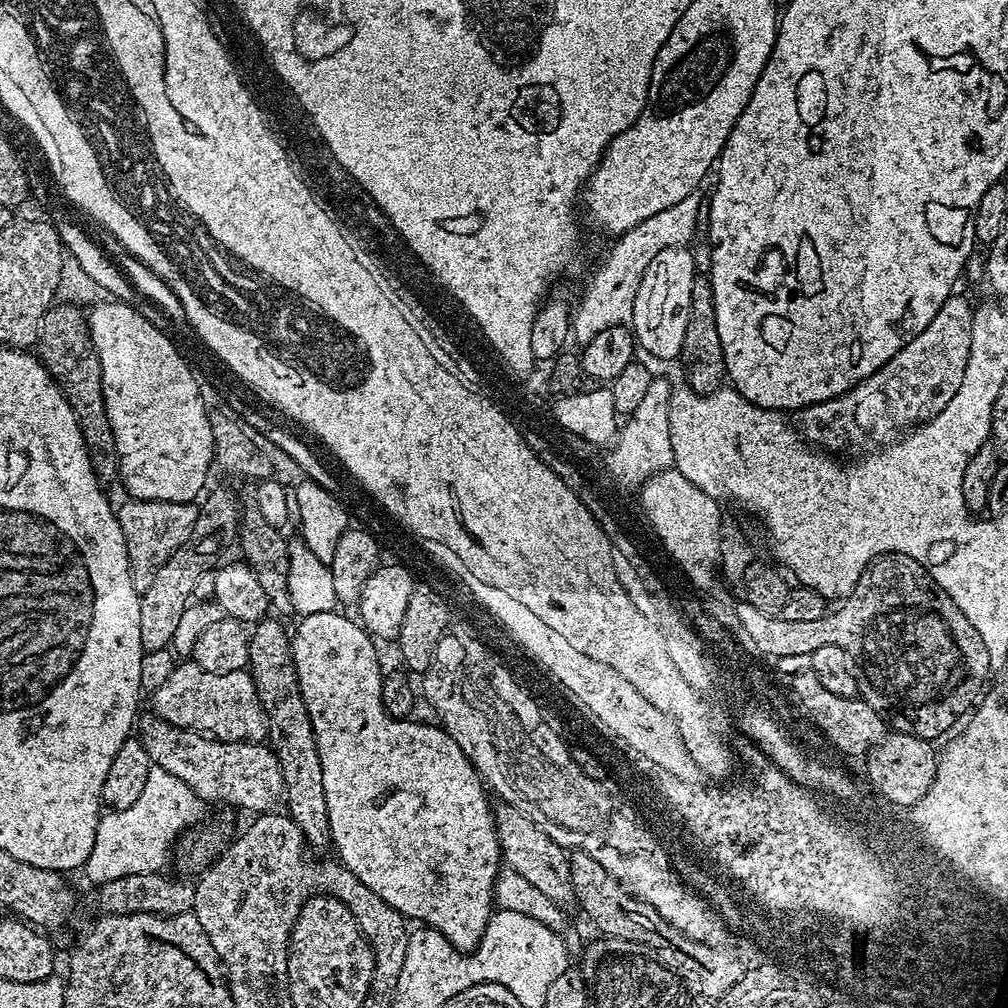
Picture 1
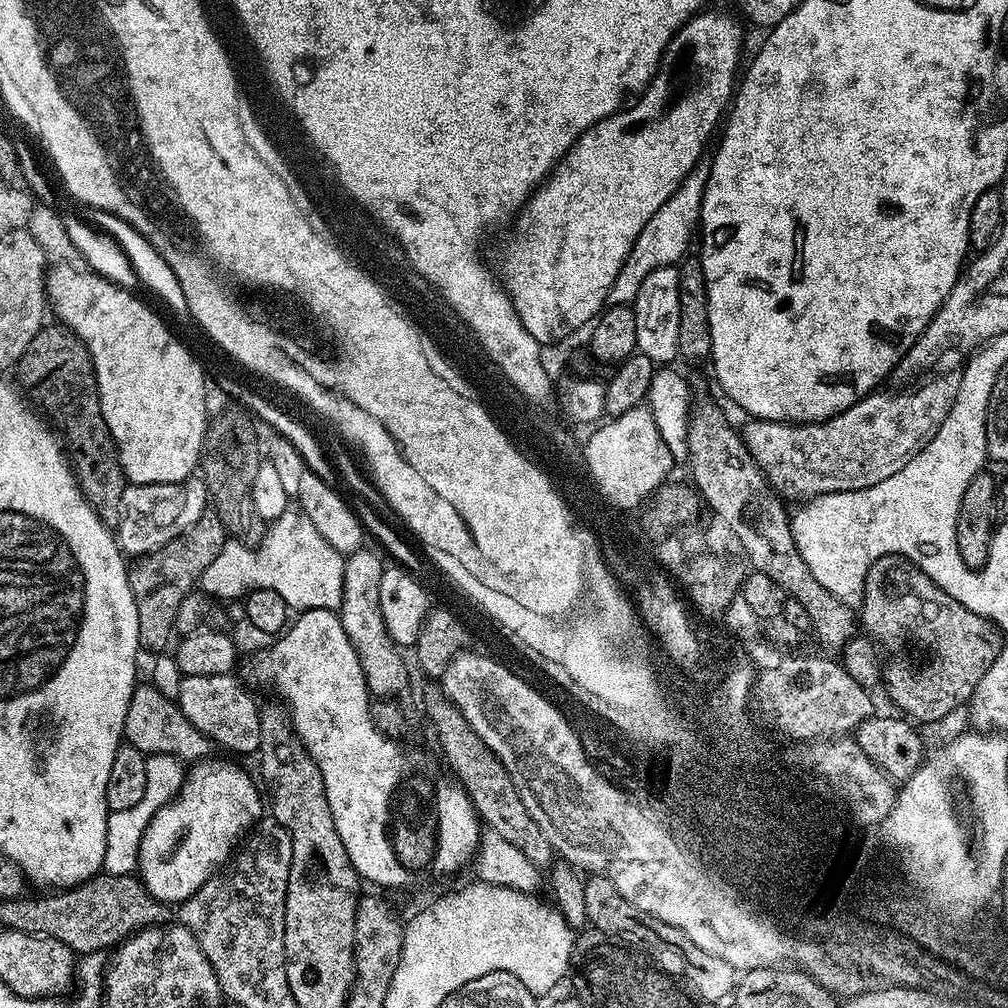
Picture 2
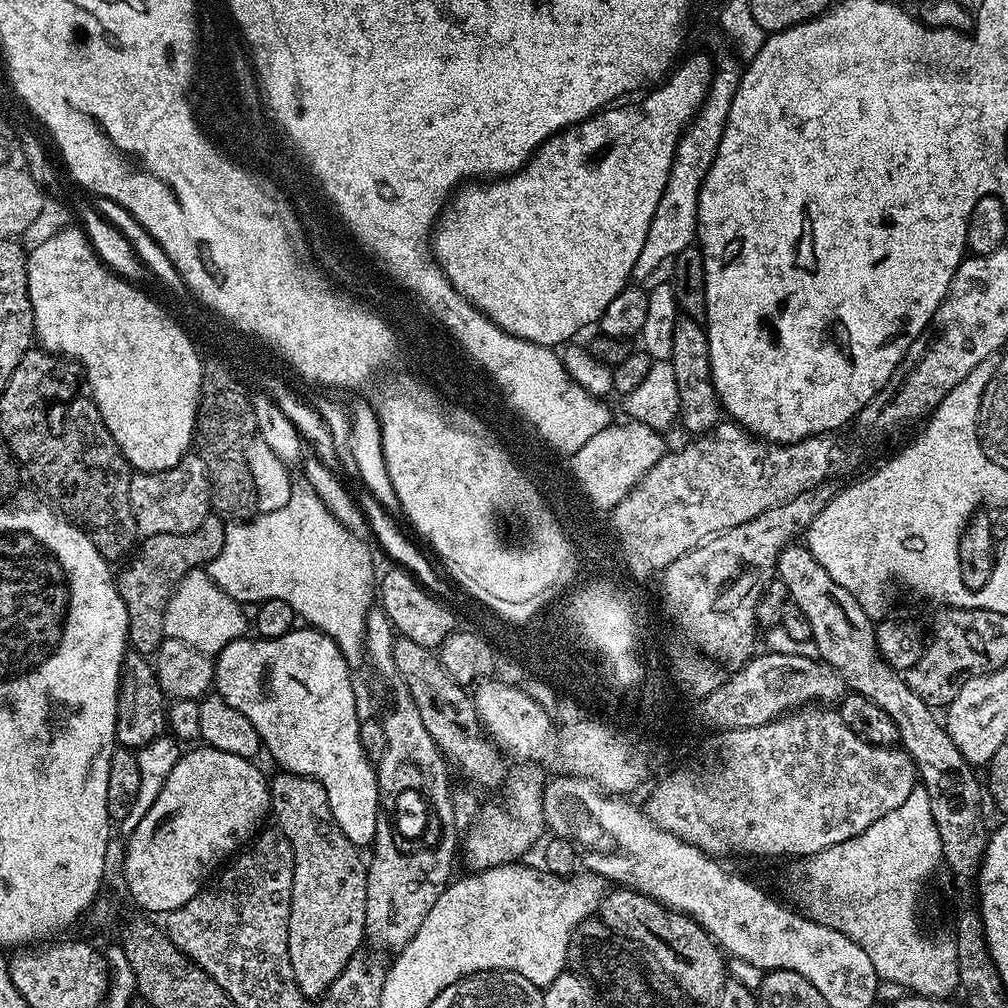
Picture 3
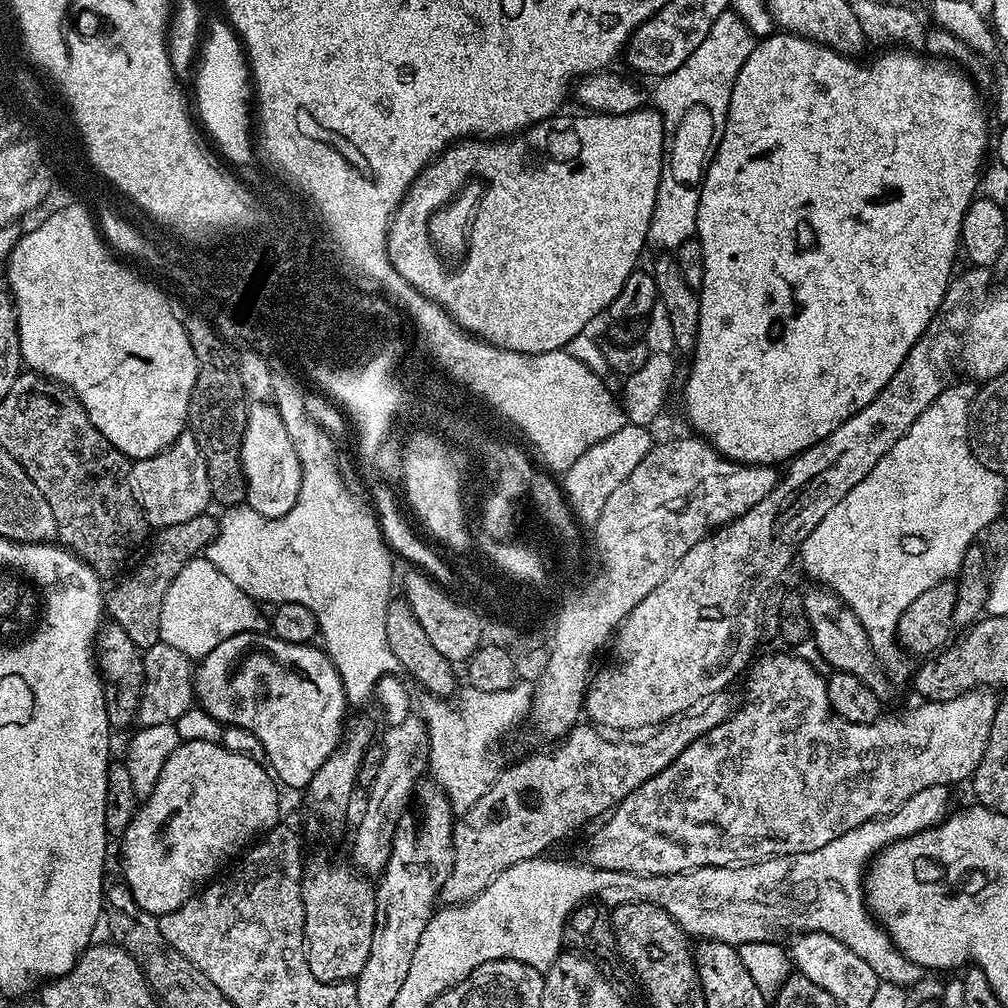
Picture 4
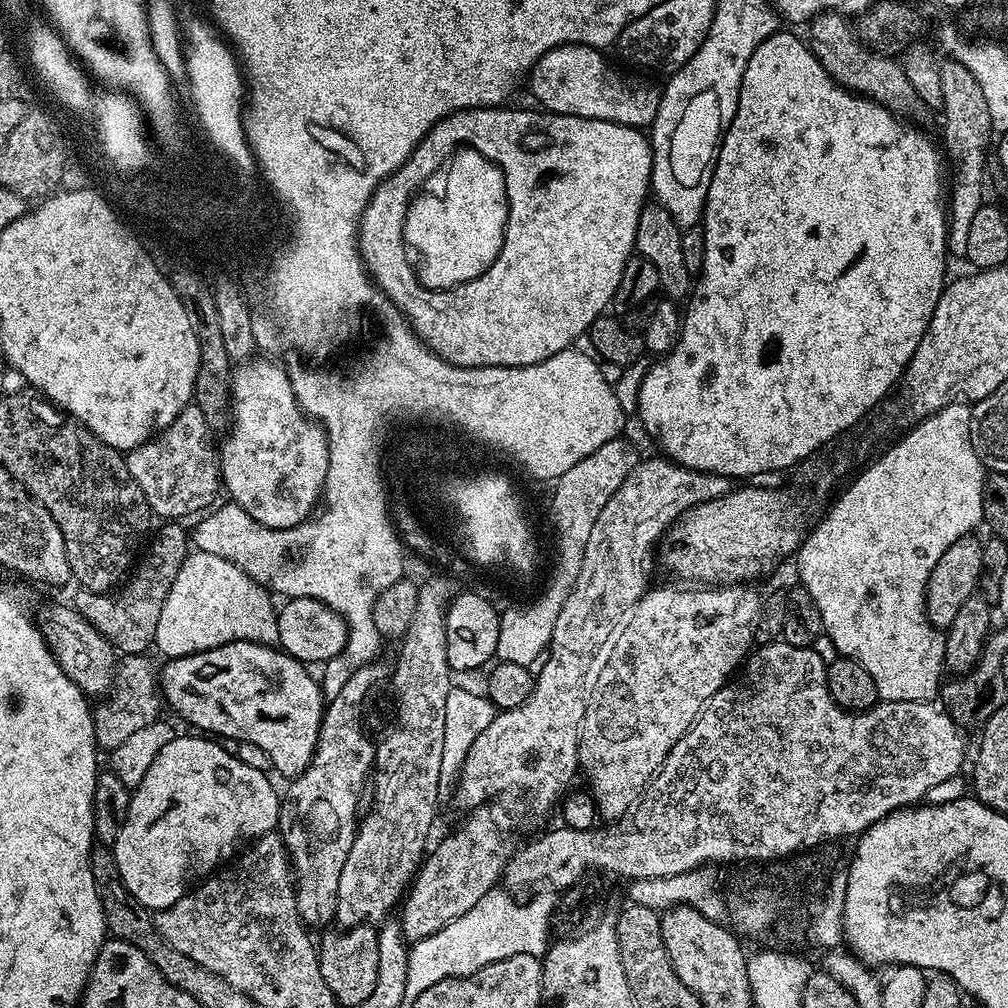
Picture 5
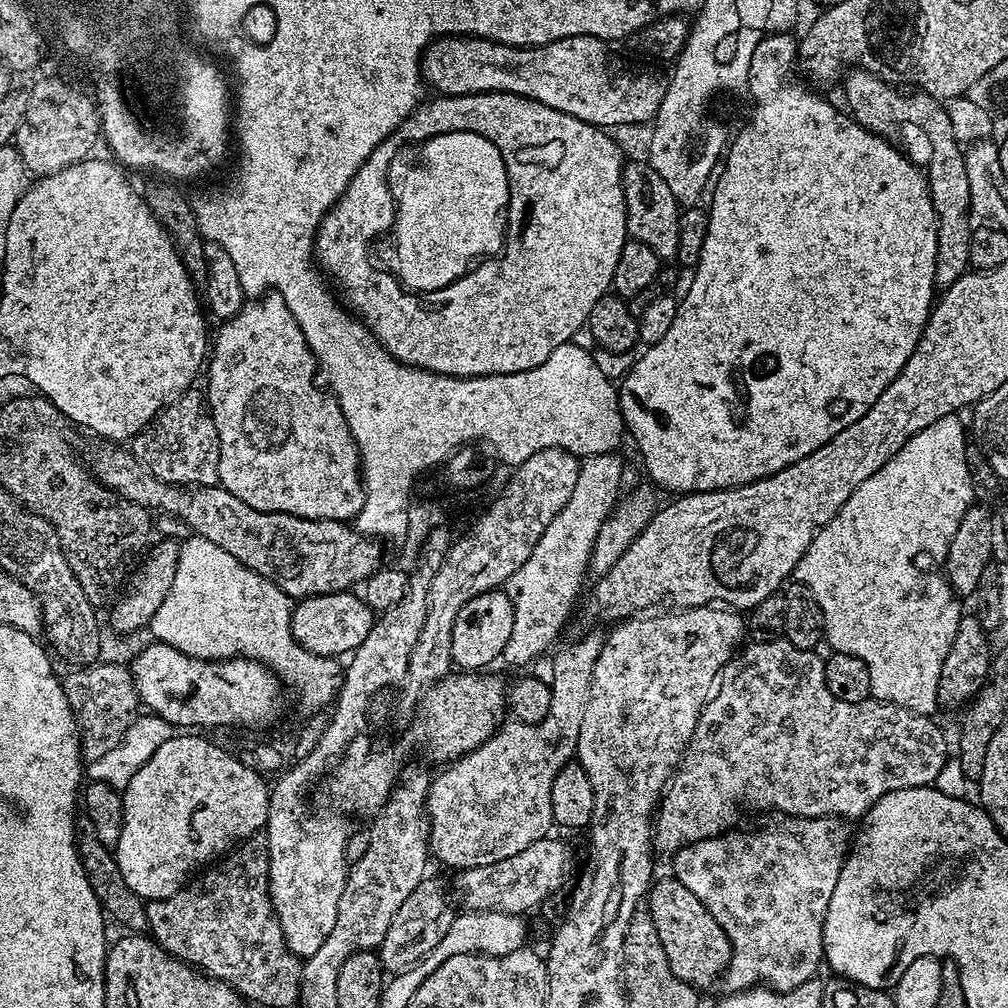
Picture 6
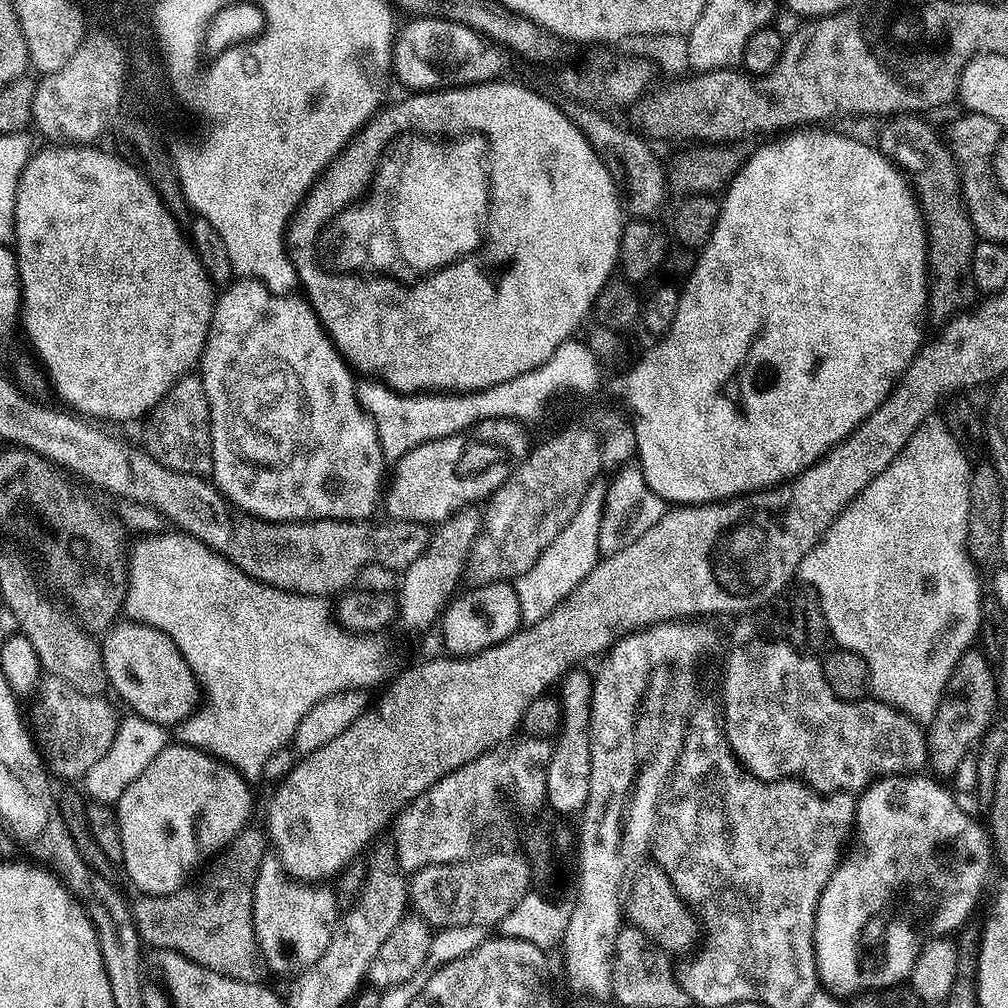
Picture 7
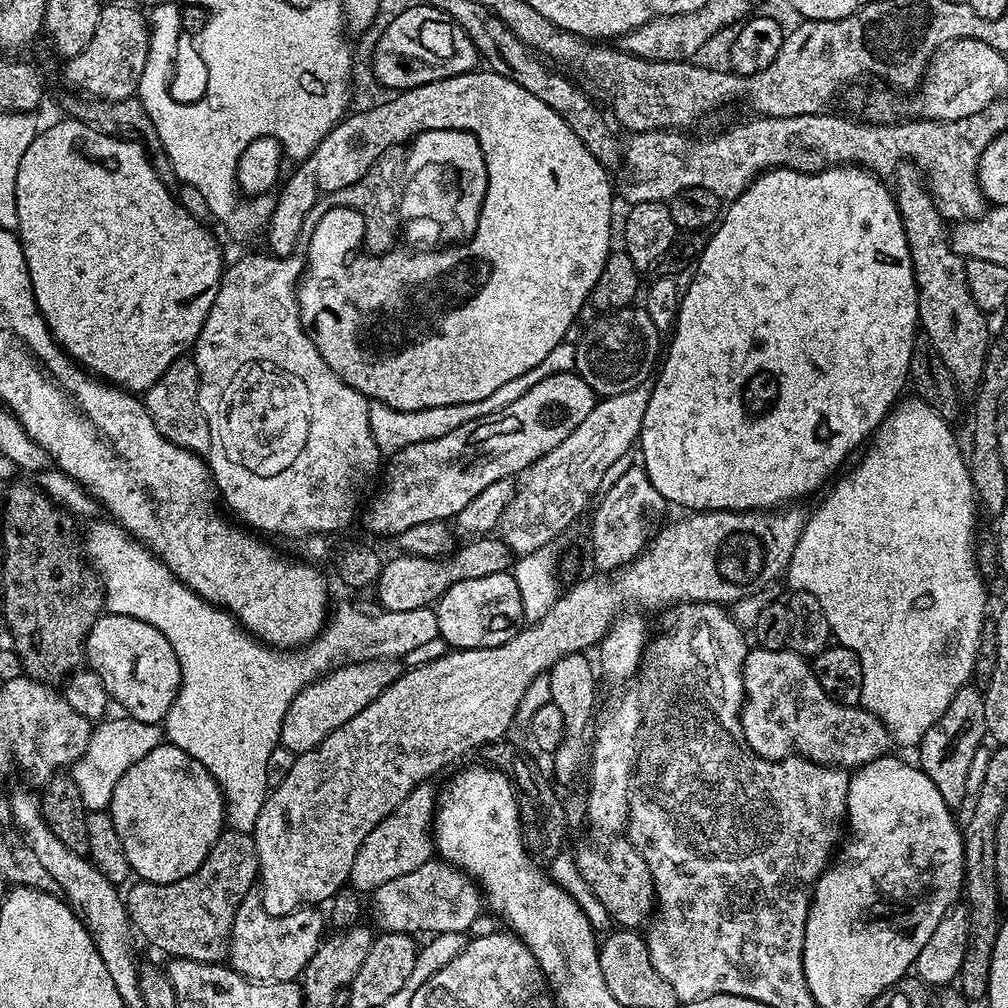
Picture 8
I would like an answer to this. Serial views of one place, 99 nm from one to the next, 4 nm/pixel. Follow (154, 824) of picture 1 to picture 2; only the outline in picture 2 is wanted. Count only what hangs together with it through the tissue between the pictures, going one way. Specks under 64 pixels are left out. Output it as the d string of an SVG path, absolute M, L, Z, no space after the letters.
M168 754L146 755L146 790L141 800L130 810L108 813L106 822L106 854L103 871L109 876L130 876L137 871L136 859L146 826L180 792L186 775L185 761L176 760Z

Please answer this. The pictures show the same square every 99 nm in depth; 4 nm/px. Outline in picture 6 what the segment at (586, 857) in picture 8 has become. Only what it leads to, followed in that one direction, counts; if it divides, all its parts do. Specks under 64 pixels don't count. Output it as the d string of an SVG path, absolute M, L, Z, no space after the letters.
M675 878L657 879L649 888L646 897L646 911L654 918L654 930L658 930L658 942L662 942L662 950L666 950L666 962L670 962L670 970L682 982L692 985L697 990L705 990L712 983L719 981L728 969L732 957L732 947L726 938L726 930L714 922L714 914L682 886Z

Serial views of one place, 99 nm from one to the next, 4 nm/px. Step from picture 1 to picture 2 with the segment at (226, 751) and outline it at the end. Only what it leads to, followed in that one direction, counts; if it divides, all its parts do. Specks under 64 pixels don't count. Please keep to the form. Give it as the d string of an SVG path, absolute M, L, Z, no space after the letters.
M151 682L137 683L130 698L130 710L126 710L124 740L145 754L168 754L176 760L200 762L211 757L214 744L196 729L184 716L177 701L166 697Z

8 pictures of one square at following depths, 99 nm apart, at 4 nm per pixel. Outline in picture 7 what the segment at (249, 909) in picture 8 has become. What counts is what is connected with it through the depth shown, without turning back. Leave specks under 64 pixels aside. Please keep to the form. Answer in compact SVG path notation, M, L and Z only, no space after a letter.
M274 854L265 855L262 866L258 866L258 882L254 884L252 917L256 944L260 947L260 955L267 971L269 968L280 976L295 978L310 966L314 966L314 962L318 962L318 958L326 954L326 946L330 946L330 938L334 934L336 921L341 912L342 908L337 903L337 895L327 883L293 880Z

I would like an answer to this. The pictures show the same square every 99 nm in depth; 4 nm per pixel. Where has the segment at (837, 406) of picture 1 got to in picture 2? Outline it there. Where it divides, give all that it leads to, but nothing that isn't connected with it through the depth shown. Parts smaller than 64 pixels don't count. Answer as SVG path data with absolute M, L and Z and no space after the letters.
M944 372L941 376L932 376L925 384L920 384L917 388L912 388L909 392L880 392L884 390L873 390L868 396L863 396L857 404L849 408L842 409L837 416L831 416L829 420L822 420L818 424L794 424L786 420L757 420L749 419L748 425L742 428L742 435L745 444L748 445L748 453L756 459L756 465L764 471L768 477L769 484L776 489L781 497L788 496L804 496L800 498L811 498L821 496L830 492L853 492L854 490L866 490L870 486L878 486L878 482L886 482L886 478L890 478L890 474L898 474L898 470L902 470L902 466L906 466L906 462L910 462L910 458L914 458L921 452L927 444L934 438L934 434L938 434L938 430L942 426L942 422L946 422L946 418L950 414L950 410L954 406L954 402L958 398L958 386L960 385L960 372Z

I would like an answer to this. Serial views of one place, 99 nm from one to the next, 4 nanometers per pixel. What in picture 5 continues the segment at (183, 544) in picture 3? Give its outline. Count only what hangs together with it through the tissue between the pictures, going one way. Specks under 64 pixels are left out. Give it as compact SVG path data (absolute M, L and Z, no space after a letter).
M164 522L159 526L161 528L157 530L156 537L153 538L152 545L148 548L148 553L145 556L143 553L139 557L134 571L119 585L115 595L107 592L80 590L76 600L74 599L74 607L80 611L82 618L86 618L90 626L97 628L111 642L117 653L126 656L139 656L147 653L149 651L147 648L153 647L158 630L158 618L162 614L164 604L168 601L170 586L174 586L174 578L178 578L178 570L182 570L182 562L188 557L190 551L190 532L187 527L183 528L185 526L183 523Z

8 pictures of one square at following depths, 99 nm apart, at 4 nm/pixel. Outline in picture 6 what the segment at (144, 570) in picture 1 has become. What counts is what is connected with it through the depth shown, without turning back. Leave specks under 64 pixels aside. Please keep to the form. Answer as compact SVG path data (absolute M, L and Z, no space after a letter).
M189 390L170 402L130 441L130 451L146 471L164 483L210 487L220 478L218 430L203 391Z

